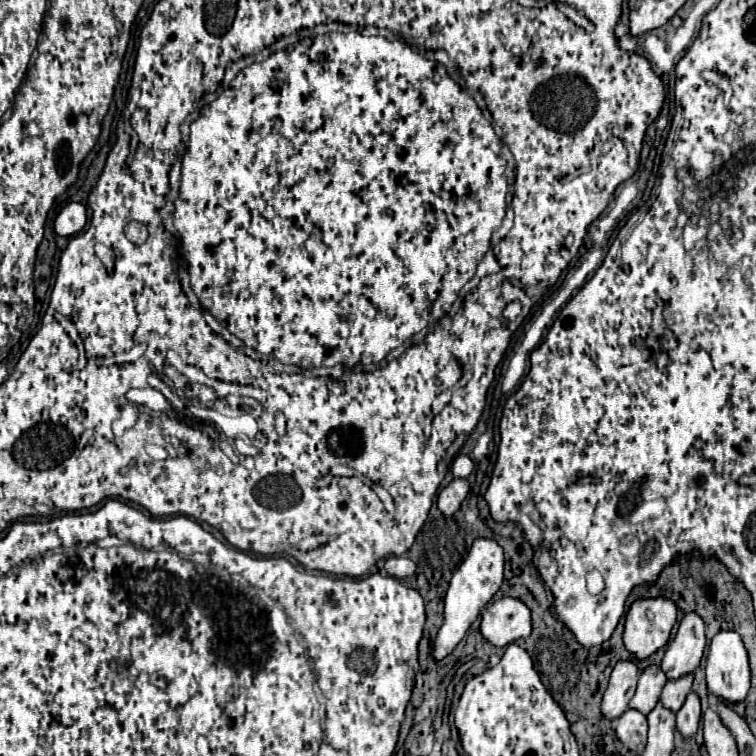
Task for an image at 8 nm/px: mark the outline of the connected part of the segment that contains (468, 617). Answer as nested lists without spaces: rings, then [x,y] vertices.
[[[479,537],[473,541],[467,559],[453,573],[453,579],[451,579],[447,595],[445,595],[445,621],[437,633],[437,641],[433,647],[435,659],[443,659],[447,653],[453,651],[453,647],[465,637],[471,623],[479,617],[481,609],[499,591],[499,587],[503,583],[503,565],[505,565],[503,547],[495,539]]]

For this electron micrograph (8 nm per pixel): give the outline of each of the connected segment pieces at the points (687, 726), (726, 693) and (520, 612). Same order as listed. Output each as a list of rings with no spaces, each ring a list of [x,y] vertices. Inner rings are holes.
[[[695,691],[687,695],[687,701],[677,711],[677,729],[683,733],[683,737],[693,737],[699,729],[701,721],[701,701]]]
[[[719,631],[711,639],[705,671],[709,691],[723,701],[737,703],[747,697],[751,687],[749,655],[737,631]]]
[[[501,597],[485,607],[481,633],[495,647],[507,647],[515,639],[531,635],[531,611],[515,597]]]

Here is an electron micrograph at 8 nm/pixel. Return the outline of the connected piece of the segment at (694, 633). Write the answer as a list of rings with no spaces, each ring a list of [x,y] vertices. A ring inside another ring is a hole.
[[[689,611],[681,619],[675,637],[667,643],[661,669],[669,679],[693,673],[703,657],[703,649],[705,649],[705,621],[695,611]]]

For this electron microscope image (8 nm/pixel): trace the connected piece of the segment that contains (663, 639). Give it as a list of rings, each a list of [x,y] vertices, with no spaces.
[[[637,599],[625,615],[625,647],[637,657],[645,659],[669,641],[677,619],[677,607],[671,599]]]

